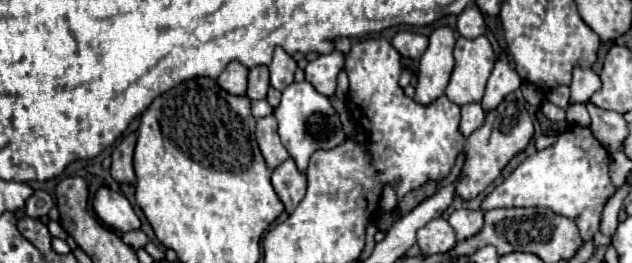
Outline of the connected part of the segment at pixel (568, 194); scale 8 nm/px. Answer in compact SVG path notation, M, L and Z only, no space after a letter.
M574 125L560 133L558 141L538 151L520 163L484 201L482 209L490 211L496 207L548 207L558 215L576 219L584 241L592 241L600 231L602 211L606 201L616 193L610 179L610 157L608 151L592 135L590 127Z

